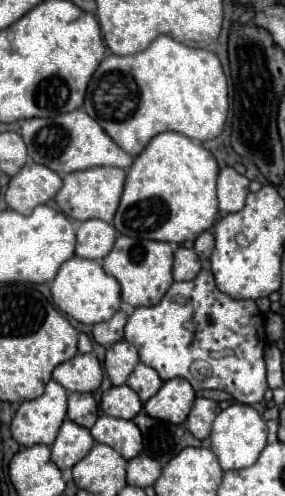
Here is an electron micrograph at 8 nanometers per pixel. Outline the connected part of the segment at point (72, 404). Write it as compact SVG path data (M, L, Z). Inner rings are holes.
M69 393L67 417L75 421L77 425L91 429L99 417L99 409L97 409L93 395L91 393Z

